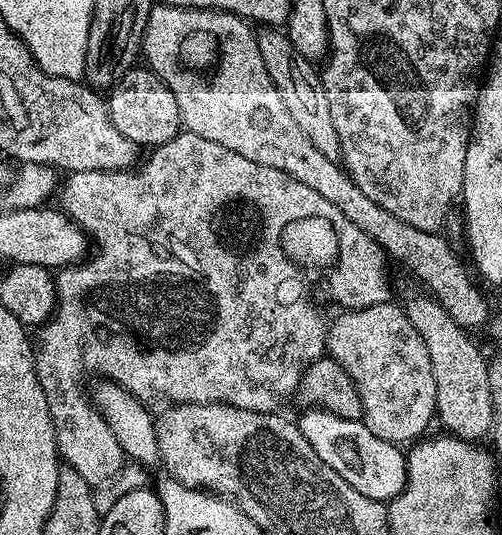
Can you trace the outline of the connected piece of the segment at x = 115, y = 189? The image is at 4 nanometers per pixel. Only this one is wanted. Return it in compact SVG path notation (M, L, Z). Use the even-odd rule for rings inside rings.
M181 131L176 137L169 139L169 143L154 146L148 153L151 154L144 161L142 158L130 169L67 173L67 182L64 185L62 182L57 193L62 212L66 213L93 242L93 256L70 267L60 268L54 274L53 316L38 326L39 338L36 336L33 341L35 370L37 383L41 383L41 391L45 391L45 403L49 403L49 419L53 421L55 442L62 464L77 471L77 475L81 475L81 479L88 481L92 487L110 482L107 480L111 476L114 478L124 468L125 456L109 423L99 413L92 398L83 394L83 376L86 373L100 373L100 378L115 382L143 403L149 402L154 393L160 393L161 396L168 397L168 402L171 403L192 405L220 401L223 405L232 405L245 411L273 413L280 408L278 405L286 397L290 398L298 389L301 375L317 359L315 353L320 357L325 353L319 347L319 323L313 323L308 315L309 305L293 305L293 293L288 289L291 285L291 263L299 263L303 267L308 265L312 270L319 271L319 249L323 249L323 253L335 253L335 249L351 249L351 245L355 245L355 249L359 249L359 265L367 269L367 261L371 261L371 289L367 289L367 301L372 305L379 305L389 297L387 269L383 266L385 254L378 243L369 235L365 235L365 231L353 227L353 223L349 223L349 219L345 219L345 215L341 215L341 211L337 211L333 203L321 199L317 191L305 187L305 183L297 183L297 179L293 179L285 171L253 163L253 159L245 159L245 155L237 155L237 151L221 147L221 143L209 143L209 139L201 139L201 135L193 135L186 131Z

